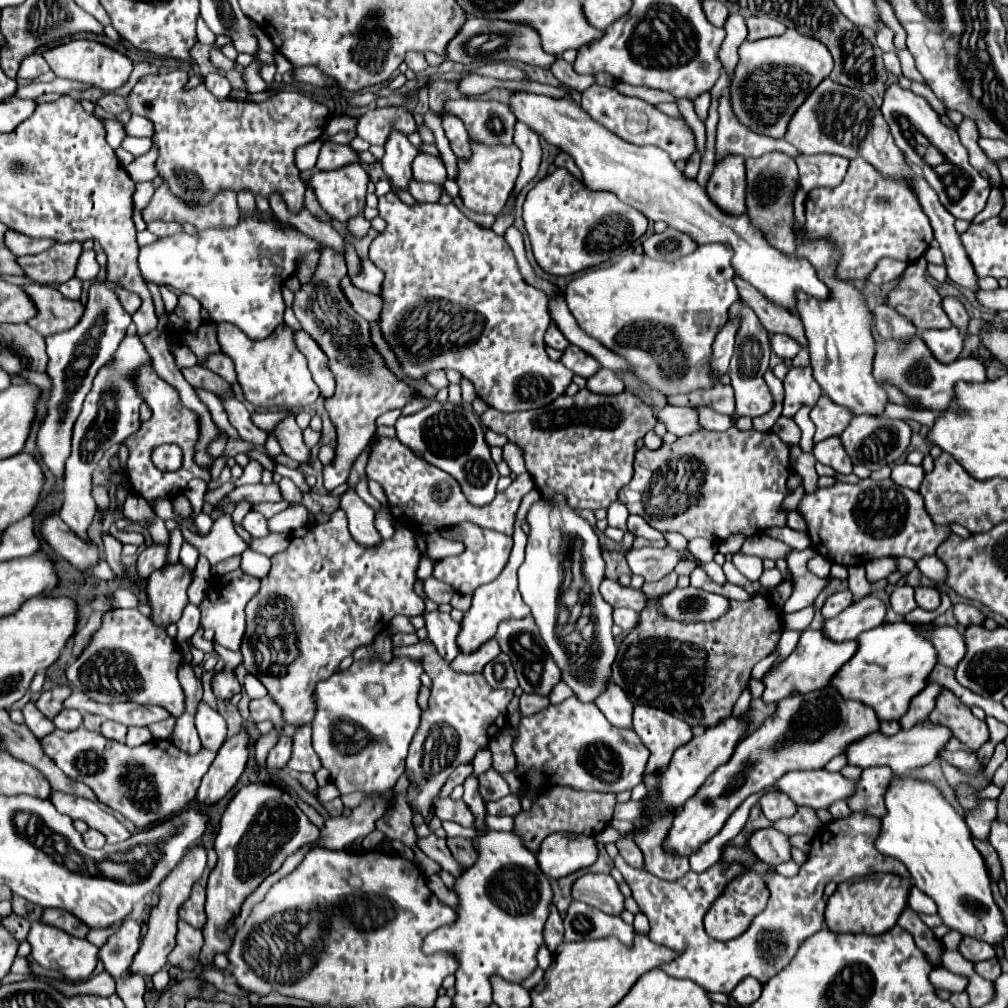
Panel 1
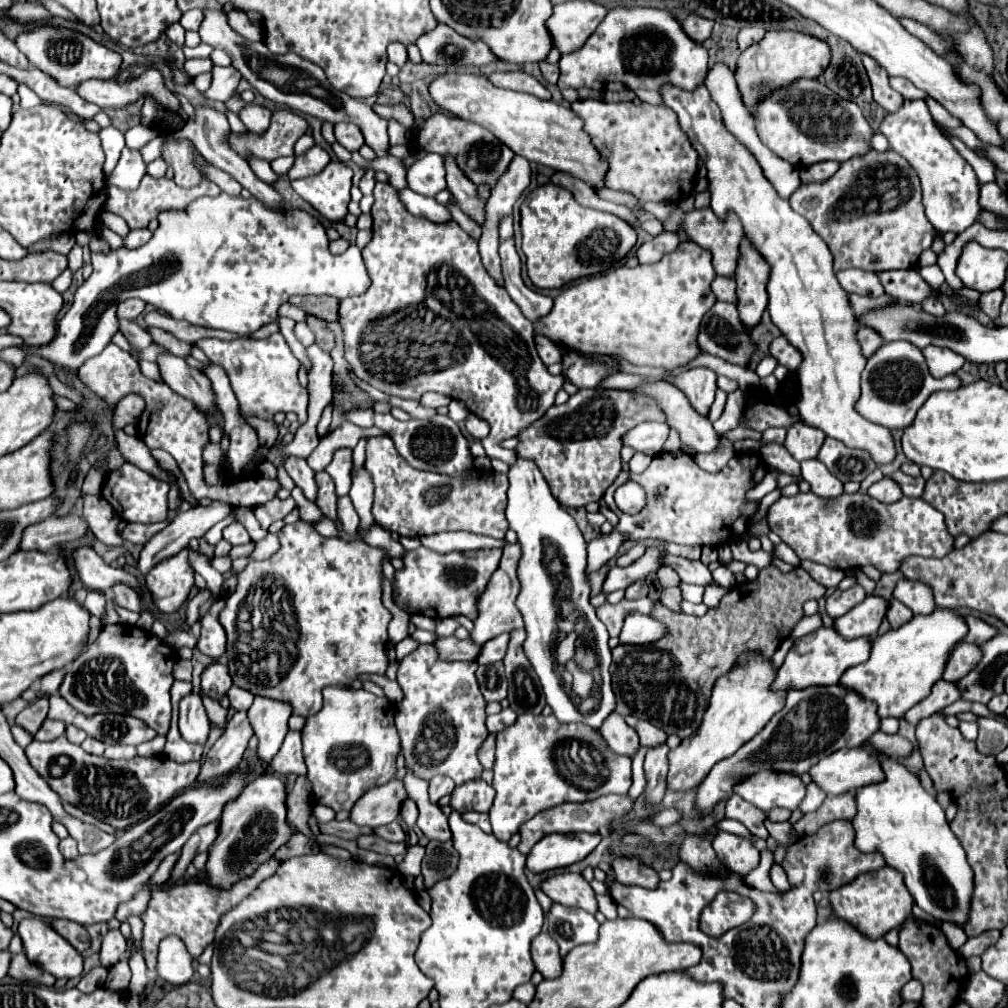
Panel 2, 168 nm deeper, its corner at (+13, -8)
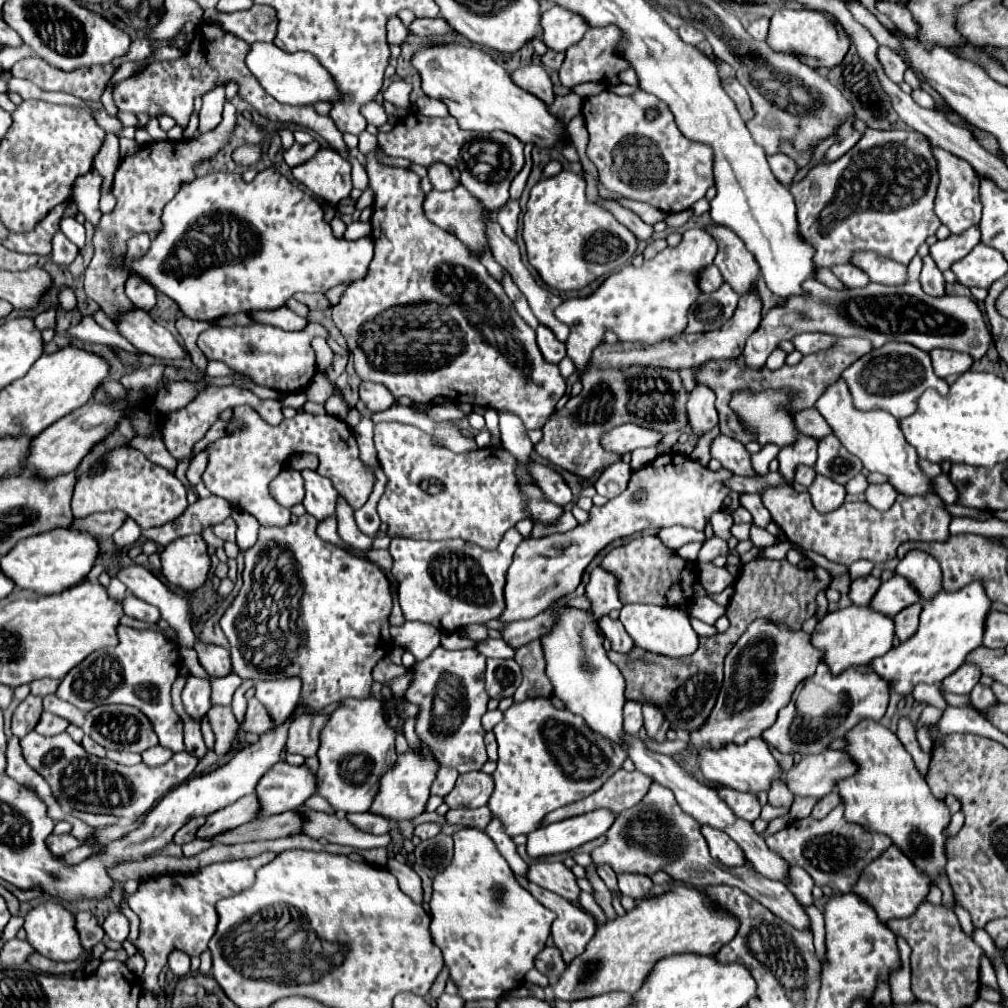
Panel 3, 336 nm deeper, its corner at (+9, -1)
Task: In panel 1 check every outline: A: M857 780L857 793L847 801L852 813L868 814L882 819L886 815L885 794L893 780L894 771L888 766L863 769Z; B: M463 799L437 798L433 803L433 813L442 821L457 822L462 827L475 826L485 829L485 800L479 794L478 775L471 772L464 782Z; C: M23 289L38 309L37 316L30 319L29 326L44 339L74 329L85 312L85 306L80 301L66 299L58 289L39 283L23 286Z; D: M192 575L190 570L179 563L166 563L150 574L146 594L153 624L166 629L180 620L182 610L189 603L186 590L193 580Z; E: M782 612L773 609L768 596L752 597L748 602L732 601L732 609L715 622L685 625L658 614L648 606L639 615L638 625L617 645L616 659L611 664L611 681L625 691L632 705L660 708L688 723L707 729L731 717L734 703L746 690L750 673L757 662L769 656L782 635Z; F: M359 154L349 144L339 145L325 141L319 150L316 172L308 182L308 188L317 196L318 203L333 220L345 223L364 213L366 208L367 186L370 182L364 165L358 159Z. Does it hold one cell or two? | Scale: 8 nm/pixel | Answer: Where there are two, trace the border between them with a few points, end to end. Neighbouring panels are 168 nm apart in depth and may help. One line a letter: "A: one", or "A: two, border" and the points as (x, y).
A: one
B: two, border (463, 799), (475, 818), (473, 825)
C: one
D: one
E: one
F: two, border (358, 161), (336, 169), (318, 171)

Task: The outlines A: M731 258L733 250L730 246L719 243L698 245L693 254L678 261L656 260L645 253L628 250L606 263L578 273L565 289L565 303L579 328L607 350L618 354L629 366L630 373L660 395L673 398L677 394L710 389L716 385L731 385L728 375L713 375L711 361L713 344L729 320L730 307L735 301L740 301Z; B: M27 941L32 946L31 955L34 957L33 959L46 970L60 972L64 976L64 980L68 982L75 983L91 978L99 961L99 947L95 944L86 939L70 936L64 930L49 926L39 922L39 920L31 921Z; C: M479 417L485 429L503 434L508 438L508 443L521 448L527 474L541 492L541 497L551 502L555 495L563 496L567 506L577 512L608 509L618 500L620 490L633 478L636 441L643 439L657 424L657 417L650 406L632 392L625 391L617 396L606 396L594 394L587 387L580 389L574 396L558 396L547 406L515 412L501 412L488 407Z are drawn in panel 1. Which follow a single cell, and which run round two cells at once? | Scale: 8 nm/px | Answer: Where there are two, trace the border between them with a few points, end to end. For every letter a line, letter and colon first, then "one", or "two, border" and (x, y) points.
A: one
B: one
C: one

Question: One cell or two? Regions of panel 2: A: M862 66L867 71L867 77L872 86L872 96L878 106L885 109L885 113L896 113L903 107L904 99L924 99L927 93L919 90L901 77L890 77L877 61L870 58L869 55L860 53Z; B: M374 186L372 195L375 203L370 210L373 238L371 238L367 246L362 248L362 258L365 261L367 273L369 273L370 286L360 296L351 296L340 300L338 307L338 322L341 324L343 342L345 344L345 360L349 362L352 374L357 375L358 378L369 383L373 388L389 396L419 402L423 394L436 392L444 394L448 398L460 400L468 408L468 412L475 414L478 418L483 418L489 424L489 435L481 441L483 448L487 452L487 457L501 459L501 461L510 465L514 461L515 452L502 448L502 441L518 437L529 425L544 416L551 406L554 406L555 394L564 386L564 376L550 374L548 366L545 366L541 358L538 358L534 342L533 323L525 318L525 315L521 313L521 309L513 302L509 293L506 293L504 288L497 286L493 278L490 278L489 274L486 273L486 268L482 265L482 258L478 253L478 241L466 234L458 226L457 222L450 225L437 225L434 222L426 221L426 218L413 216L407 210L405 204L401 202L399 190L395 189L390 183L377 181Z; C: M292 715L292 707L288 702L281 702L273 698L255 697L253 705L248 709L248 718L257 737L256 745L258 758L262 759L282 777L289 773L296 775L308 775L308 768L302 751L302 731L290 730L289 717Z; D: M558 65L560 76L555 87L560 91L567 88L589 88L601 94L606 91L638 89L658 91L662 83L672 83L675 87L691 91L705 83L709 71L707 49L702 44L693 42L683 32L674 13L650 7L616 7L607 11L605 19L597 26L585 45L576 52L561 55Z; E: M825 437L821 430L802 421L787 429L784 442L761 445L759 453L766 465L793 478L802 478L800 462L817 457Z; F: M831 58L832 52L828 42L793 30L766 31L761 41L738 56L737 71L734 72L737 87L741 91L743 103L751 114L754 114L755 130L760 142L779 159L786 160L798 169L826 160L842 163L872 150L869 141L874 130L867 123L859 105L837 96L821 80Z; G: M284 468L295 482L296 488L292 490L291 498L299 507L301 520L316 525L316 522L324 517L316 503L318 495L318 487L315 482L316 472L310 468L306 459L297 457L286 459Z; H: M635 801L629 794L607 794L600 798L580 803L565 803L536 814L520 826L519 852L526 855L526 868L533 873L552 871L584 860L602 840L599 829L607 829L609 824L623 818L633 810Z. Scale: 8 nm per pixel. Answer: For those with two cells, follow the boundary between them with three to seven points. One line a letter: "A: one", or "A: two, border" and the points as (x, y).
A: two, border (889, 76), (888, 83), (904, 98)
B: one
C: two, border (289, 729), (280, 746), (270, 763)
D: one
E: two, border (783, 443), (786, 450), (799, 463)
F: two, border (820, 80), (799, 77), (787, 85), (774, 87), (756, 103), (754, 113)
G: two, border (296, 488), (300, 490), (304, 497), (315, 503)
H: two, border (597, 833), (582, 831), (575, 834), (547, 833), (530, 848), (526, 855)

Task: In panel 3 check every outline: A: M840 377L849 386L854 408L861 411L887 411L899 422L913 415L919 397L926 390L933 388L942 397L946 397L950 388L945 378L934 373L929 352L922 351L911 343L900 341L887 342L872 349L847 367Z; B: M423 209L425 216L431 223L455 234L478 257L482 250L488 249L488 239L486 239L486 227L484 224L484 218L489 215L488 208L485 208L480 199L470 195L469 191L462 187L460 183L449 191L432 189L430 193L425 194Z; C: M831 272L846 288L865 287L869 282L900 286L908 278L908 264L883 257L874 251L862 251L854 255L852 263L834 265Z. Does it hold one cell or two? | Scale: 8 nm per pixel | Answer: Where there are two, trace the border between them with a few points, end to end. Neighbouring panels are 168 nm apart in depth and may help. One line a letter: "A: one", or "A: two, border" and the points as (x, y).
A: one
B: one
C: two, border (851, 263), (858, 266), (870, 281)

